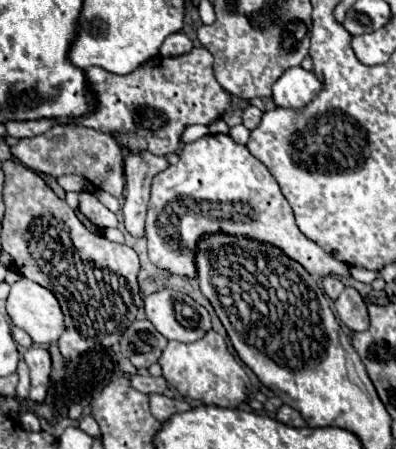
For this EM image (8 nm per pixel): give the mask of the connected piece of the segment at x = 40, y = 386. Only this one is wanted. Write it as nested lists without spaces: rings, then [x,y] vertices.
[[[31,346],[23,354],[23,360],[27,362],[31,370],[31,394],[29,398],[33,402],[45,402],[47,390],[49,390],[49,376],[51,376],[51,356],[47,348],[43,346]]]

